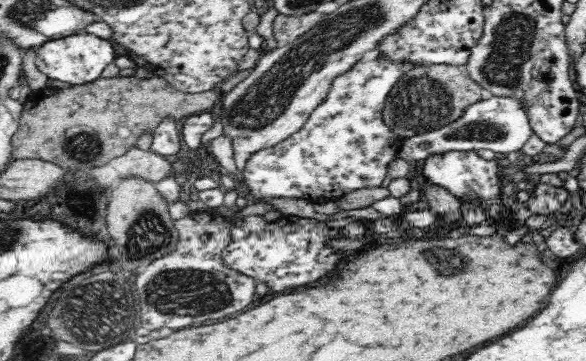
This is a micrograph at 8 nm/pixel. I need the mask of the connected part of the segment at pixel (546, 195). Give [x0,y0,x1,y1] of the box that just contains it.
[522,182,569,214]

